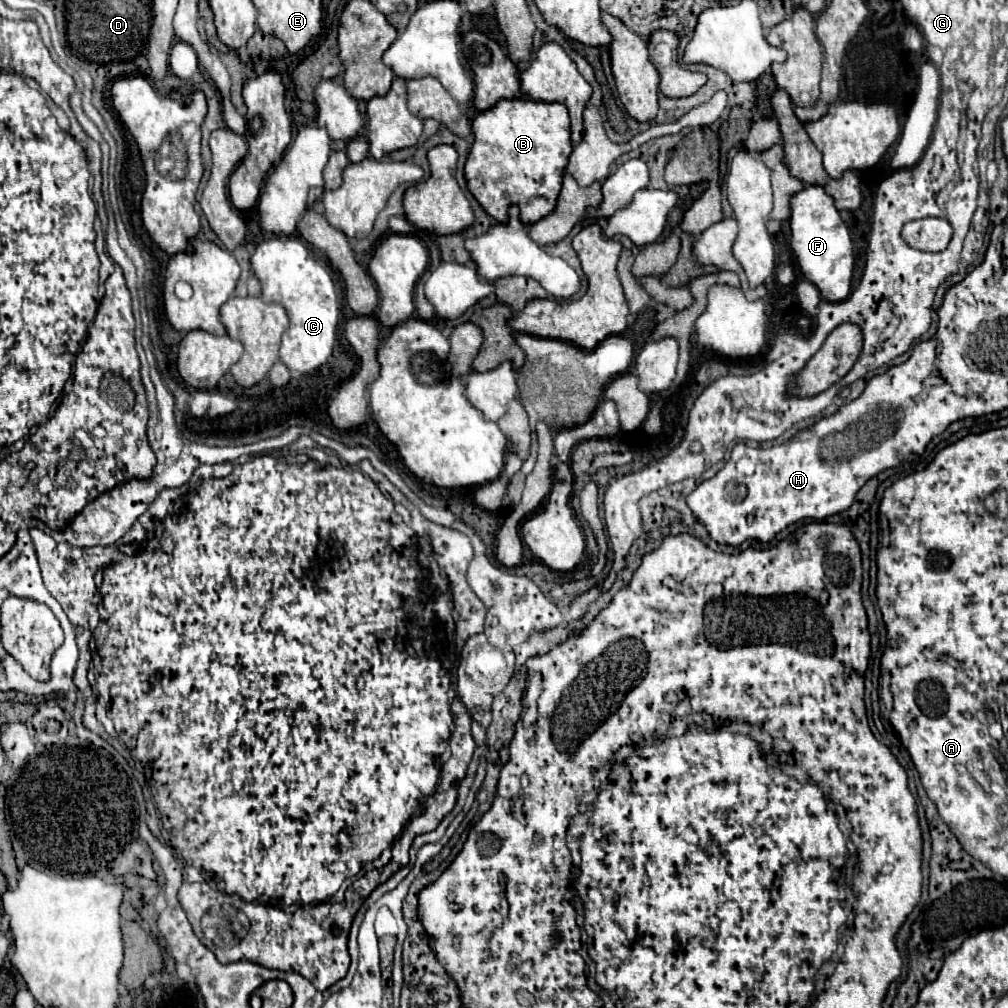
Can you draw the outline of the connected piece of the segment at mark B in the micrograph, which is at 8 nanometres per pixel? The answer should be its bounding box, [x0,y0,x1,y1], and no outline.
[466,99,572,223]

